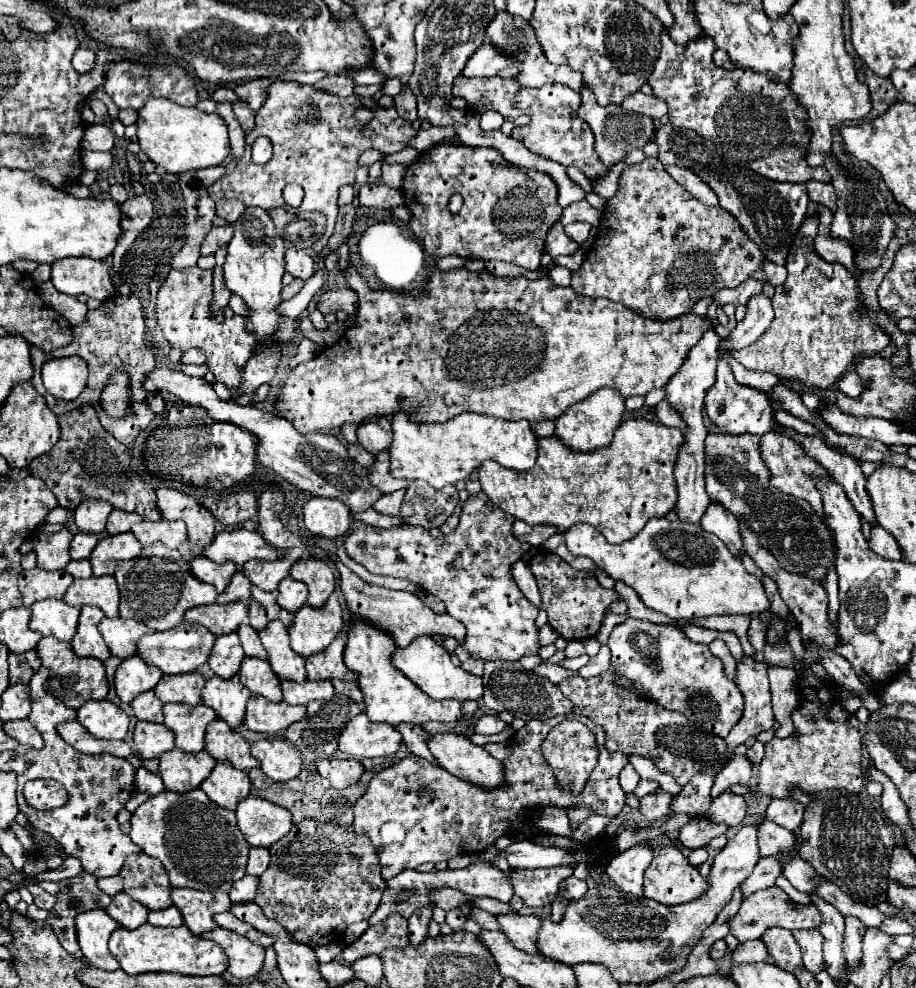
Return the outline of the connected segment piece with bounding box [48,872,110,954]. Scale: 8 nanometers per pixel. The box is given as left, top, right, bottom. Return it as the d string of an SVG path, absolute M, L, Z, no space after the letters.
M82 872L74 878L66 878L58 882L58 886L60 886L60 892L56 894L56 904L48 914L48 922L52 924L60 944L70 954L78 954L80 948L76 942L76 930L74 930L76 914L86 910L106 908L110 902L110 896L96 886L96 876L88 872Z

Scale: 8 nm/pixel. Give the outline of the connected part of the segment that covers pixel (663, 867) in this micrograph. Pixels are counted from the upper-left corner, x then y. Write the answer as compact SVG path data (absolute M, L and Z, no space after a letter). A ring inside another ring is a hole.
M666 834L646 840L646 844L650 844L654 850L654 858L644 872L644 896L646 898L652 898L666 906L674 906L674 904L690 902L698 898L700 894L704 894L704 890L708 890L706 878L700 876L700 872L688 862L688 858L678 850L678 846Z

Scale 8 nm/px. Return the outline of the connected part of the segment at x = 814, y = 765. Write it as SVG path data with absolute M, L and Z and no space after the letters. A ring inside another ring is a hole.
M780 642L780 646L764 648L764 658L770 666L792 666L798 670L798 688L802 692L800 706L792 714L792 722L798 728L798 738L770 740L766 744L766 756L758 768L758 792L772 798L788 798L788 788L792 784L800 786L804 792L814 794L824 788L846 788L848 792L860 792L864 786L862 776L862 738L856 728L846 724L836 724L826 720L826 710L834 700L834 690L826 686L826 692L820 692L820 680L804 668L792 654L788 642ZM832 692L832 694L830 694ZM814 720L814 722L812 722Z

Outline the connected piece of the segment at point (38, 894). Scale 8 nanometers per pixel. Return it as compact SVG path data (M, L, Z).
M32 886L32 888L28 888L28 890L32 892L32 896L34 896L34 904L36 904L38 908L44 908L44 910L52 908L52 904L54 904L54 896L52 896L52 894L44 892L40 886Z

